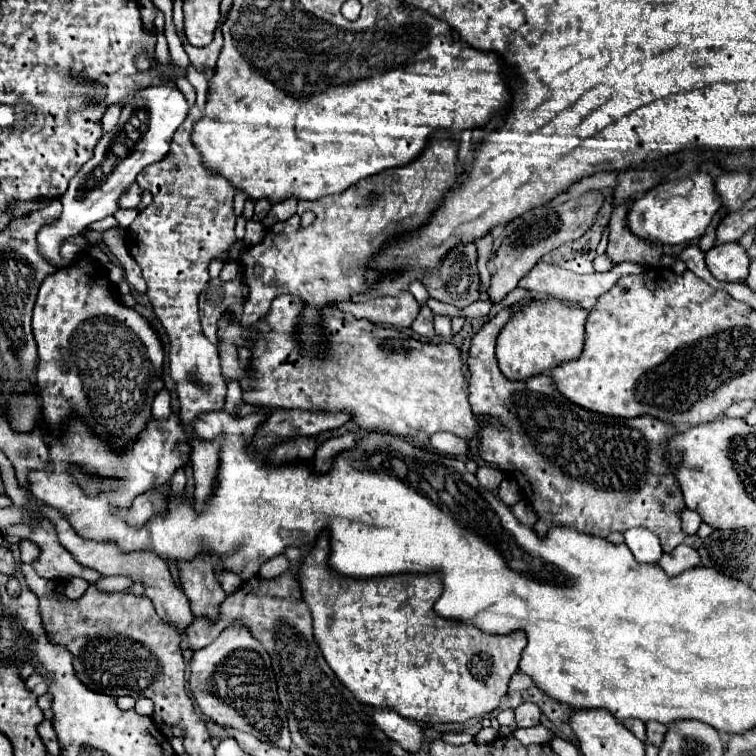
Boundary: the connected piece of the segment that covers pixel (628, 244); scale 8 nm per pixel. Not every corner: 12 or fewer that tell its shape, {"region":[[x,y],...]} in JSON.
{"region":[[627,205],[611,213],[607,257],[613,265],[653,265],[653,243],[629,233]]}

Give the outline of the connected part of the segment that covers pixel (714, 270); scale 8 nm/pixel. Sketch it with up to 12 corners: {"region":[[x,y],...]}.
{"region":[[739,243],[705,253],[719,281],[745,281],[749,257]]}

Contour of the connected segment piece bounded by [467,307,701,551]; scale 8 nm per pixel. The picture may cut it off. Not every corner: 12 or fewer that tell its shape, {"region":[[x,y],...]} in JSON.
{"region":[[473,337],[479,455],[519,483],[533,527],[681,543],[663,461],[675,429],[589,413],[549,375],[505,379]]}

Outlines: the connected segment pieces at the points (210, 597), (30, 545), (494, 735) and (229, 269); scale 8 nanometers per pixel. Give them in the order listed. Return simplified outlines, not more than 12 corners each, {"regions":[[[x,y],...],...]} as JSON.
{"regions":[[[215,559],[179,561],[179,579],[195,617],[215,619],[227,597]],[[21,539],[21,561],[33,563],[39,547],[29,539]],[[492,727],[483,728],[474,736],[478,744],[488,744],[498,738]],[[227,261],[221,279],[233,281],[241,273],[237,261]]]}

